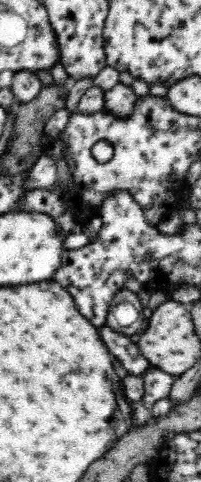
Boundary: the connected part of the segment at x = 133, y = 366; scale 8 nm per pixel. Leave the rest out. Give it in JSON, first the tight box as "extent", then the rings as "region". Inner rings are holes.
{"extent":[99,325,154,376],"region":[[[107,325],[99,330],[102,340],[106,342],[108,350],[114,354],[116,360],[122,362],[128,375],[142,376],[148,369],[154,368],[150,365],[139,349],[139,346],[130,341],[130,337],[113,332]]]}

